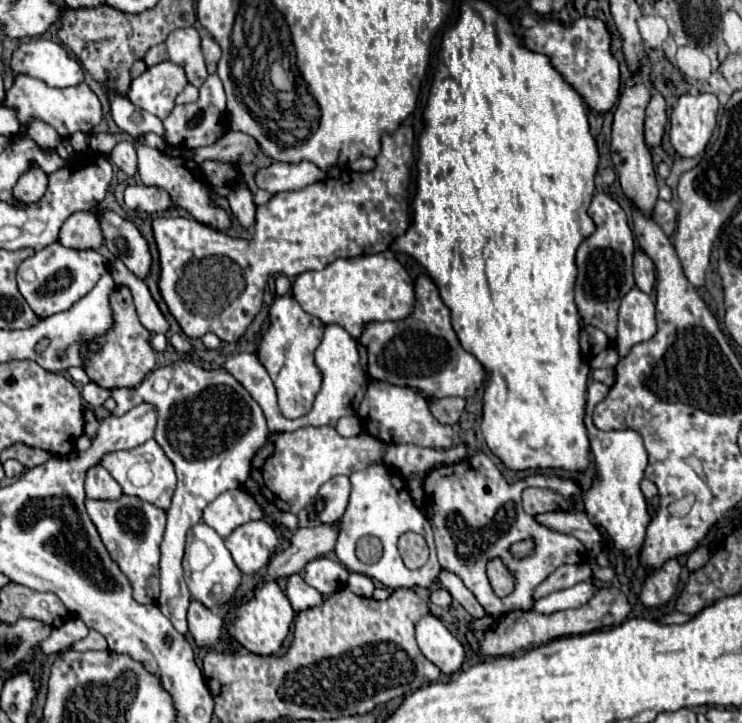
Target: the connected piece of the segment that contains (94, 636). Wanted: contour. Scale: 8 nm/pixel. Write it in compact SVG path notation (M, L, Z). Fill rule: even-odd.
M90 630L90 634L80 640L80 642L74 642L70 646L70 650L78 650L78 652L88 652L88 650L108 650L108 644L104 640L104 636L96 630Z

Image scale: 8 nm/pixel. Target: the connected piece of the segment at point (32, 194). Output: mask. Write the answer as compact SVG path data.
M30 168L14 186L14 198L20 202L36 202L44 196L46 186L48 176L38 168Z

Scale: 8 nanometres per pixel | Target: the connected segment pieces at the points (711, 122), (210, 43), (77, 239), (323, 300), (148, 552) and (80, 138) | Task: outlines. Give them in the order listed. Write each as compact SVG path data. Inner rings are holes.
M714 94L680 96L670 116L670 142L684 158L694 158L704 152L716 128L718 100Z
M202 30L200 36L202 36L202 54L206 60L206 68L208 68L208 74L212 74L216 72L216 64L220 60L220 46L212 40L212 36L206 30Z
M74 212L62 226L58 242L64 248L92 248L100 250L102 246L102 232L98 218L92 212Z
M390 250L350 260L340 258L324 270L304 272L296 278L292 296L308 314L320 318L324 324L344 326L352 338L360 338L368 322L408 318L416 302L414 282Z
M122 494L120 500L86 500L88 514L108 548L112 560L120 566L128 582L132 584L132 596L140 604L150 604L158 600L158 562L160 562L160 542L166 528L166 512L134 496Z
M74 132L72 136L68 136L68 142L70 142L70 146L72 146L76 152L80 152L80 154L84 154L84 152L88 150L88 136L82 134L82 132Z

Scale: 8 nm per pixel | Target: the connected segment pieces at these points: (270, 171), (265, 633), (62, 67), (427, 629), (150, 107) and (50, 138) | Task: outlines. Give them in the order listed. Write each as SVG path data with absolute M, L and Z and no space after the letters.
M274 162L256 174L256 184L258 188L268 190L270 194L278 194L278 192L302 190L304 186L314 184L322 178L326 178L326 174L318 170L312 162L300 162L300 164Z
M268 582L262 588L258 588L254 592L254 598L236 610L228 610L228 606L224 606L224 624L228 624L228 628L232 628L234 638L248 652L252 652L256 656L278 654L282 642L290 634L292 620L294 620L294 610L290 606L290 600L286 598L286 594L280 590L280 586L276 582Z
M32 38L20 42L10 62L14 74L42 78L48 86L66 88L84 82L80 62L58 42Z
M426 614L416 624L416 642L422 654L434 662L444 674L454 674L464 662L462 644L450 634L442 618Z
M160 62L132 80L128 98L138 108L164 120L174 108L174 96L180 94L186 84L184 68L172 62Z
M30 120L26 124L26 134L40 146L40 148L56 148L60 144L60 136L58 132L44 124L42 120Z

